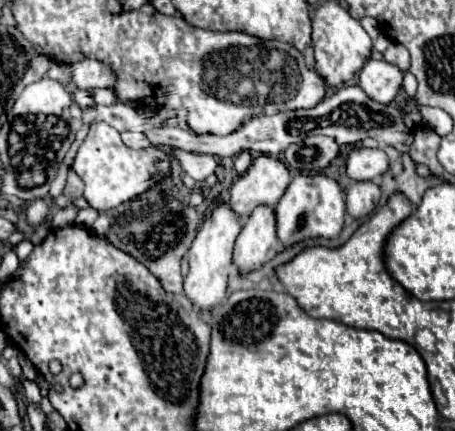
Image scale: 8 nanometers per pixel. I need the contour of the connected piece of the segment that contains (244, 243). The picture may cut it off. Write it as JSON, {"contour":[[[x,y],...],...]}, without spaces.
{"contour":[[[260,205],[244,223],[236,245],[234,245],[234,265],[240,275],[258,271],[280,251],[280,241],[276,237],[276,217],[266,205]]]}

